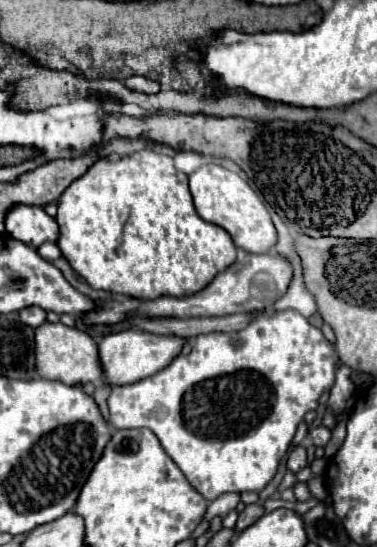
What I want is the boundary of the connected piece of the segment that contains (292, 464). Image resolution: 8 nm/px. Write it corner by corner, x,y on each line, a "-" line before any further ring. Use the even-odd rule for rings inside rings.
297,446
291,454
289,454
289,458
287,458
287,468
291,470
291,472
299,472
299,470
303,470
307,466
307,450
303,448
303,446

